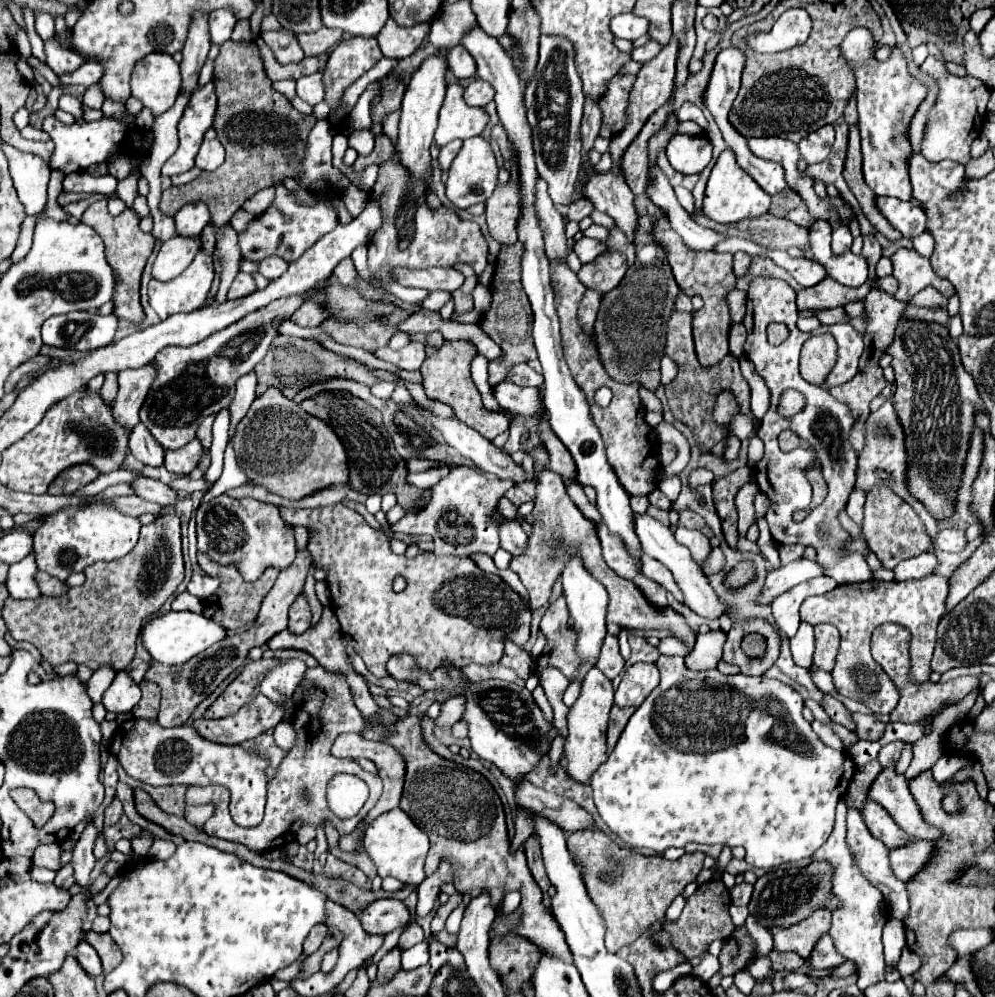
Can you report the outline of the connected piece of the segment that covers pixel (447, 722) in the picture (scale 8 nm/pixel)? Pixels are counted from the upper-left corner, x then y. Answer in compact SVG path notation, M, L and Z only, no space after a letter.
M463 696L453 697L442 704L441 712L435 719L436 727L452 727L464 714L466 699Z

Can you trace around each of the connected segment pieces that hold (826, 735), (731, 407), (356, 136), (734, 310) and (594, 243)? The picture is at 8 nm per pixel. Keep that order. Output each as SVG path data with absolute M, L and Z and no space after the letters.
M812 721L812 727L814 727L814 731L820 735L820 739L828 745L828 747L834 747L834 749L842 749L844 747L844 743L842 743L842 739L832 731L832 727L830 725L826 725L826 723L820 723L820 721Z
M722 393L716 399L716 409L714 409L714 421L722 423L728 427L730 419L738 413L738 403L734 403L734 397L730 393Z
M354 131L350 135L350 147L354 147L360 155L368 155L374 149L374 133L372 131Z
M732 289L726 297L728 301L728 307L730 307L730 315L732 315L732 321L740 323L742 317L744 317L744 301L746 301L746 293L740 291L740 289Z
M582 237L574 245L574 253L578 255L578 259L582 263L592 263L598 255L602 255L602 251L606 251L606 245L602 241L590 239L590 237Z

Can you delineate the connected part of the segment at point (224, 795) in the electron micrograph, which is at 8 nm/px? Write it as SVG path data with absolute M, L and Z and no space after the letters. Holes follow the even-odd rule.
M322 667L308 669L304 679L308 683L312 683L312 689L304 695L304 701L296 709L296 715L294 715L292 725L296 727L298 739L296 739L294 749L282 761L282 765L278 769L278 775L274 779L270 779L270 783L268 783L268 801L266 801L262 825L244 829L244 827L238 827L230 819L230 811L228 811L230 791L226 787L190 787L186 791L186 801L188 803L214 803L216 805L214 815L202 827L204 833L216 835L220 839L242 843L244 847L248 847L254 853L266 853L266 851L272 851L276 847L286 845L288 843L288 833L290 833L290 839L296 839L296 831L302 823L310 823L314 827L320 827L326 821L330 821L338 829L340 835L350 833L376 805L376 801L382 793L382 779L378 775L366 773L352 759L336 759L336 757L330 755L330 743L334 741L336 735L340 735L342 731L358 733L362 727L366 727L360 711L354 709L354 701L350 699L350 689L344 683L346 679L342 679L342 675L328 675L328 671L322 671ZM338 773L356 775L370 787L370 797L368 797L360 813L354 815L352 819L338 819L328 809L326 783ZM302 789L310 791L308 799L300 793Z

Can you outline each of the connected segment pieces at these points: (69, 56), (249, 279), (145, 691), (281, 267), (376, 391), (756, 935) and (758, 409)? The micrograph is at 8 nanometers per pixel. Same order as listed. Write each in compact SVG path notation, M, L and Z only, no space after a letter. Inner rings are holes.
M58 39L48 41L44 47L46 47L46 63L56 75L72 73L84 63L84 59L80 55L76 55L74 51L62 47Z
M240 271L228 291L228 299L238 299L238 297L246 297L250 293L256 291L256 283L254 283L254 277L250 273L244 273Z
M138 683L140 691L142 691L142 699L138 701L138 705L134 707L132 715L134 717L156 717L158 709L160 709L160 687L156 683Z
M266 257L266 259L260 261L258 267L260 267L260 273L262 273L266 279L274 281L274 279L278 279L278 277L288 269L288 263L286 263L282 257Z
M383 381L374 384L371 387L371 392L373 395L380 399L389 400L392 396L394 389L395 385L393 383Z
M749 915L745 922L747 931L756 943L756 955L757 957L767 956L770 950L773 948L773 939L768 930L765 930L761 926L756 918ZM754 925L754 927L752 927Z
M744 355L740 357L740 369L742 369L742 375L744 379L748 381L750 385L750 393L752 393L752 399L750 399L750 409L754 413L756 419L762 419L764 413L768 411L768 401L770 401L770 391L764 383L764 379L756 373L754 369L754 363L750 363L750 359L746 359Z

